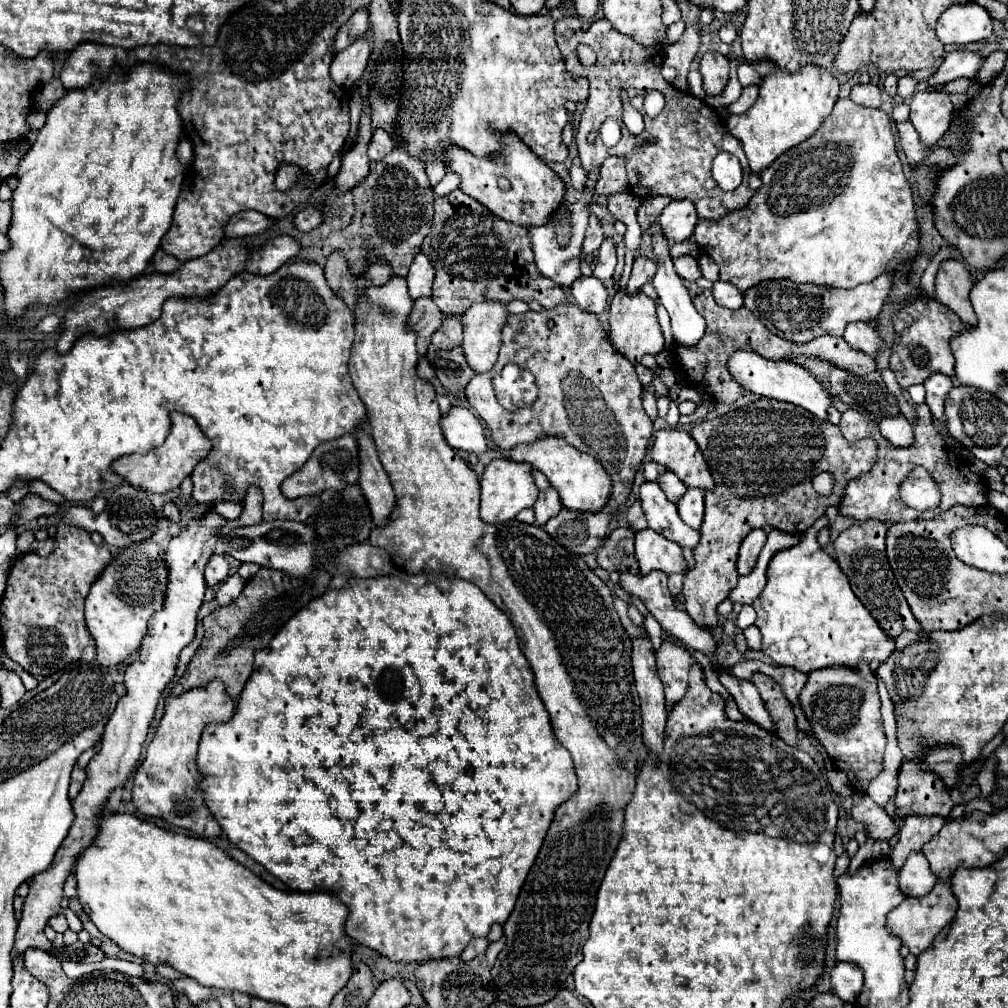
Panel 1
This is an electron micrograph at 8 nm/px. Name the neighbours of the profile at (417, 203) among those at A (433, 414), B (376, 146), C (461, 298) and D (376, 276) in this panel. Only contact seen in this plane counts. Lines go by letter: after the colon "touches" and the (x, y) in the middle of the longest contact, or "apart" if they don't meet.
A: touches (400, 275)
B: touches (388, 154)
C: touches (431, 223)
D: touches (390, 265)

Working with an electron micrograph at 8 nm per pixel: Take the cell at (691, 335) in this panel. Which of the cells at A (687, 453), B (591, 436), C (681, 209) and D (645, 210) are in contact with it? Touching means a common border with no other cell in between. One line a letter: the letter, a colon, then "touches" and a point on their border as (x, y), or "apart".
A: apart
B: apart
C: touches (663, 232)
D: touches (649, 223)

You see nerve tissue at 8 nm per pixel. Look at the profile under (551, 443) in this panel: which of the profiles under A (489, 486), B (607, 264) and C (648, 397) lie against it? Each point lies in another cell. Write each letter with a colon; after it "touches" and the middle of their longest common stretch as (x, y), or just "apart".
A: touches (521, 462)
B: apart
C: apart

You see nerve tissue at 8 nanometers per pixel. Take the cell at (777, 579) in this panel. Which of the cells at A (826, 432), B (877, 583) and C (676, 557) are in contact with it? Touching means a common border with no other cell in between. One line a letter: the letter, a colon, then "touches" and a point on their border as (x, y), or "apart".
A: touches (813, 524)
B: touches (860, 600)
C: apart

